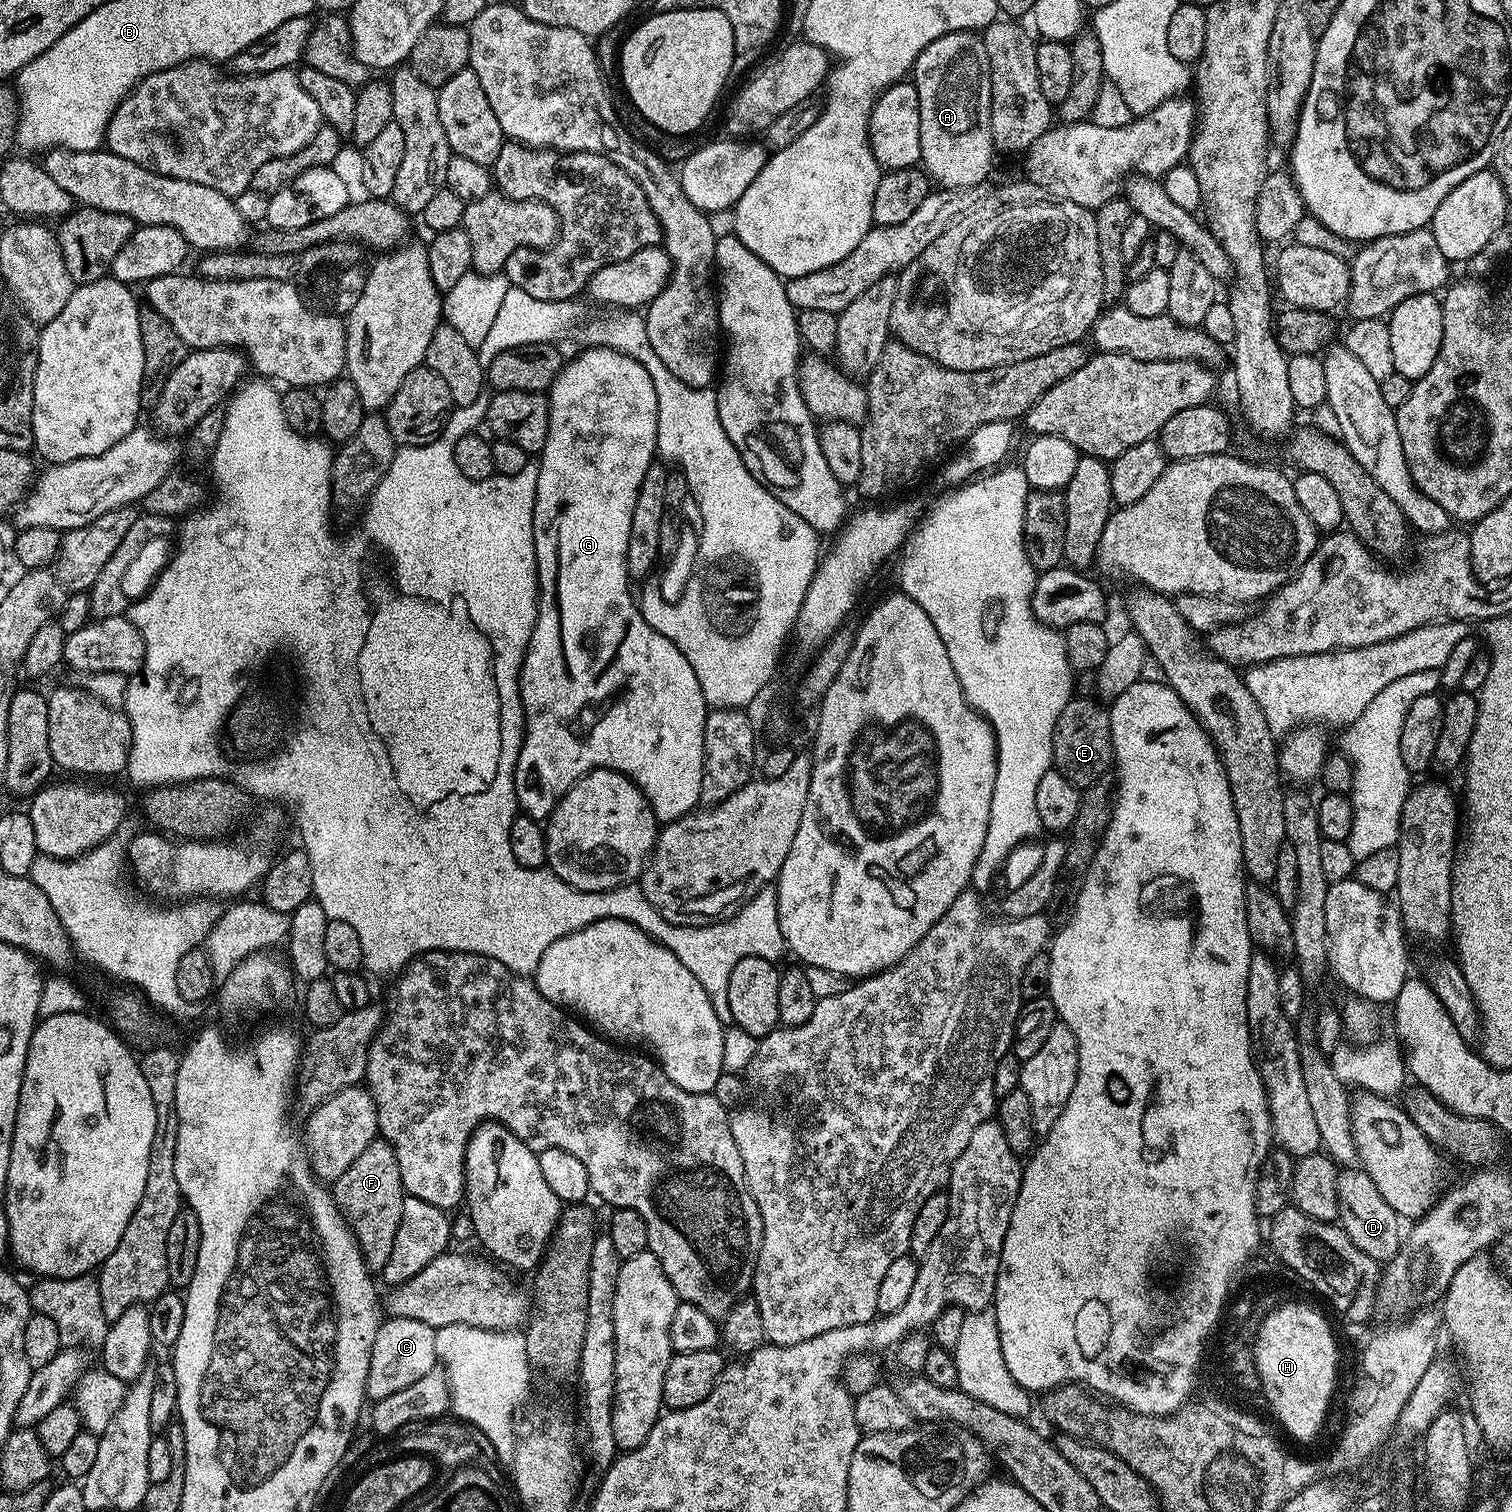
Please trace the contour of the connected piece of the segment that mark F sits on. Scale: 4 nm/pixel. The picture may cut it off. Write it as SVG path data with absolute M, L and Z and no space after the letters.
M377 1138L370 1146L366 1146L366 1150L362 1150L362 1154L358 1154L358 1158L354 1158L354 1162L350 1162L346 1171L334 1181L334 1195L350 1223L360 1251L364 1253L368 1271L373 1274L383 1273L386 1258L390 1258L390 1250L394 1250L394 1234L398 1234L398 1222L402 1222L402 1202L406 1195L402 1178L398 1174L398 1158L392 1145L383 1138Z

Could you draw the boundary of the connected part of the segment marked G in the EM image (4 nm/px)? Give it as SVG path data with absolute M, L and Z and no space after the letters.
M588 346L581 356L567 361L563 371L552 383L546 395L550 408L550 427L546 446L538 453L538 490L534 502L532 525L534 526L534 550L536 551L536 583L538 599L536 602L536 621L532 632L528 633L528 648L524 651L524 660L520 663L518 675L520 687L520 706L524 711L524 741L520 743L520 753L514 774L516 802L519 811L533 820L547 821L556 804L578 782L580 776L592 768L614 768L631 778L639 788L643 788L644 797L652 806L652 813L657 821L678 820L691 813L700 804L700 787L704 777L704 717L706 705L704 695L698 686L686 654L670 642L658 630L654 630L644 620L639 610L634 592L630 587L628 567L626 566L626 546L630 546L630 520L634 518L634 504L638 502L638 490L646 472L654 462L656 451L656 427L658 426L658 404L654 394L654 384L648 372L637 360L623 356L612 348Z

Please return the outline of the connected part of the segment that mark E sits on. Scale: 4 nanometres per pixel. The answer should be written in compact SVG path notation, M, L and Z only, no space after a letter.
M1080 696L1072 699L1058 716L1052 735L1052 761L1058 771L1071 784L1085 788L1101 779L1111 767L1115 752L1112 748L1112 728L1107 709Z

